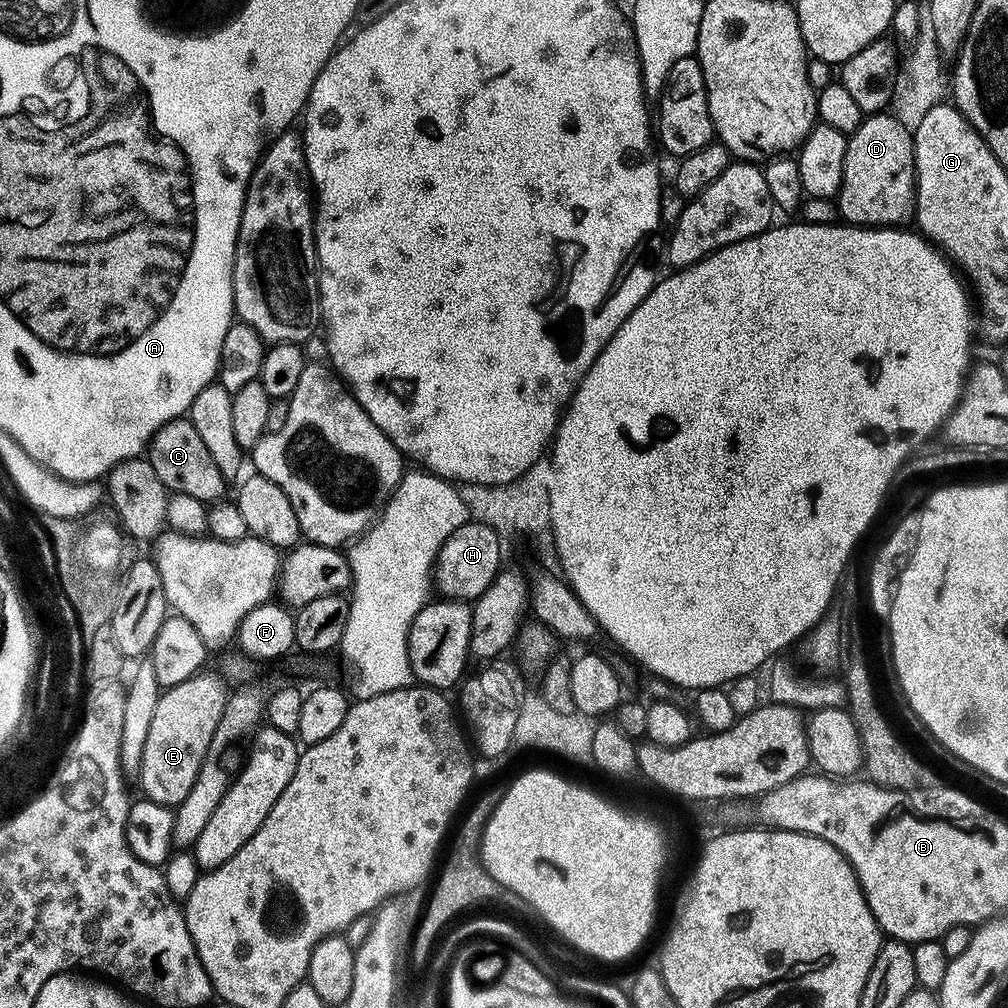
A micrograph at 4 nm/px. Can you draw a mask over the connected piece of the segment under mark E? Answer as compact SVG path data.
M216 674L204 675L194 675L178 686L163 689L158 707L154 709L154 718L146 734L146 747L142 750L138 783L144 791L141 793L159 804L175 806L190 794L190 786L194 786L194 778L198 778L214 730L224 713L230 695L225 681Z

